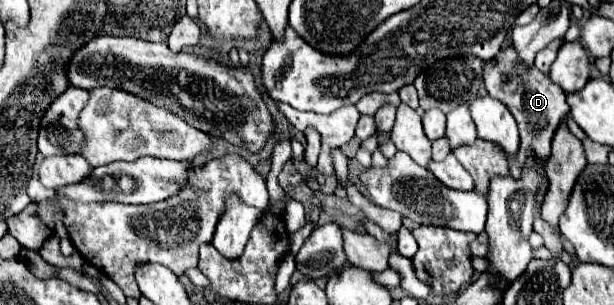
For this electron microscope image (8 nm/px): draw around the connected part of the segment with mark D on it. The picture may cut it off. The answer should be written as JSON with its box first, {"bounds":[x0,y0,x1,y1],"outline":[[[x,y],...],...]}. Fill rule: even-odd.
{"bounds":[483,46,569,178],"outline":[[[513,46],[503,48],[493,64],[485,66],[485,74],[483,74],[483,82],[485,88],[489,92],[489,96],[505,102],[505,106],[511,110],[511,114],[515,116],[517,124],[519,124],[519,134],[521,134],[521,146],[519,146],[519,154],[515,160],[509,160],[509,170],[513,178],[521,178],[523,172],[527,170],[527,158],[533,156],[535,162],[543,164],[549,156],[551,156],[551,138],[559,126],[559,122],[569,114],[569,106],[565,100],[565,92],[551,82],[551,78],[547,74],[541,74],[535,66],[533,70],[529,70],[529,74],[513,74],[513,78],[501,78],[501,74],[505,74],[505,70],[509,70],[509,66],[513,66],[513,58],[517,58],[517,54],[513,54]]]}

